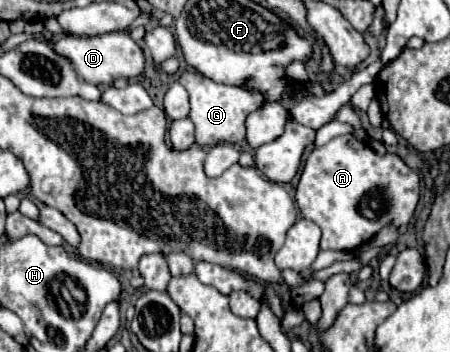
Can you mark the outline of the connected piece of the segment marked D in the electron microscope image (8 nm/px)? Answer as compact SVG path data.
M125 31L97 35L97 37L61 35L59 39L55 39L53 49L57 51L57 55L69 59L73 71L81 81L87 81L93 85L113 85L113 81L119 77L125 77L125 79L137 77L143 71L143 63L145 63L143 51Z

